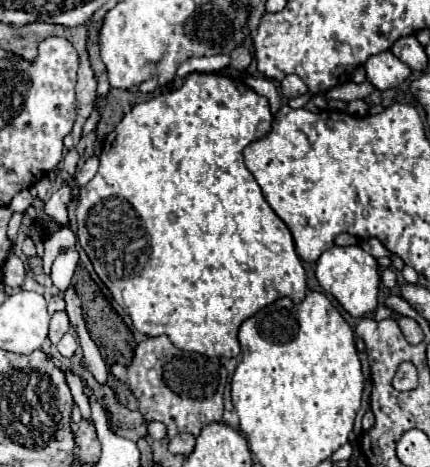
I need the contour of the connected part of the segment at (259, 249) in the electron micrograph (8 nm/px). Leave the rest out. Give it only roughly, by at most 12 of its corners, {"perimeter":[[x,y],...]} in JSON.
{"perimeter":[[269,101],[135,105],[77,239],[137,331],[239,357],[307,275],[243,149]]}

